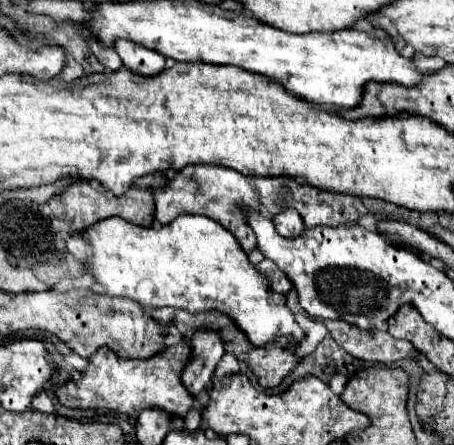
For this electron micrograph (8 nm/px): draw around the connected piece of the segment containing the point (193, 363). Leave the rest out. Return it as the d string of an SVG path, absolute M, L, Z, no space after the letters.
M195 331L191 337L191 355L181 373L185 389L197 397L211 381L215 365L223 357L223 341L215 331Z

